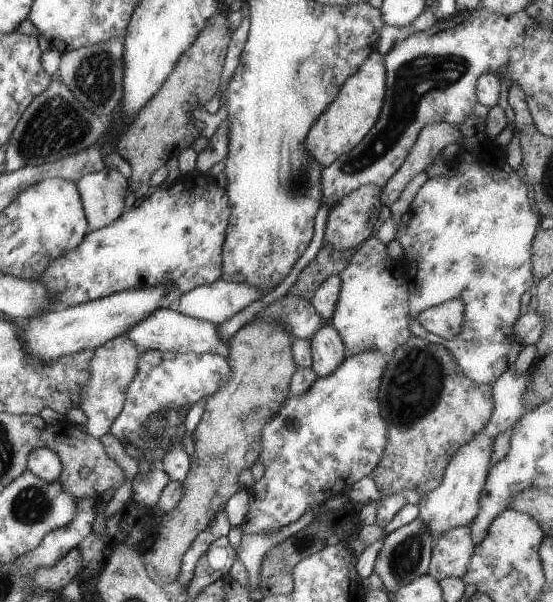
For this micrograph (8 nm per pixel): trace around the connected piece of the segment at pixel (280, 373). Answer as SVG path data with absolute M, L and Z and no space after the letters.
M254 320L243 326L230 340L228 340L229 354L229 378L225 386L221 386L213 396L206 399L206 404L201 422L191 437L195 445L195 452L190 458L189 475L182 481L183 497L179 504L165 512L162 520L158 523L156 530L153 531L153 544L143 555L143 562L149 578L158 584L173 583L177 581L180 574L180 567L183 556L194 544L197 536L207 528L217 516L217 512L224 509L227 500L240 490L238 477L246 469L251 469L259 458L261 446L261 430L265 424L279 411L279 408L289 396L291 378L297 371L297 366L293 362L291 354L291 340L293 337L289 332L285 332L283 324L269 322L269 320Z

